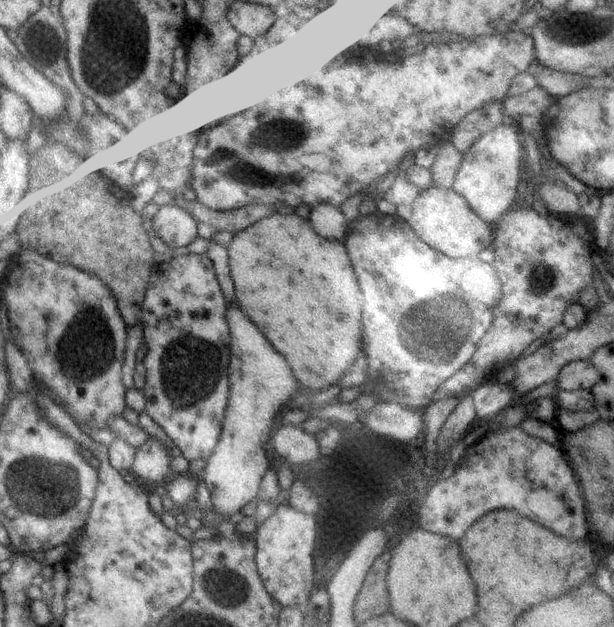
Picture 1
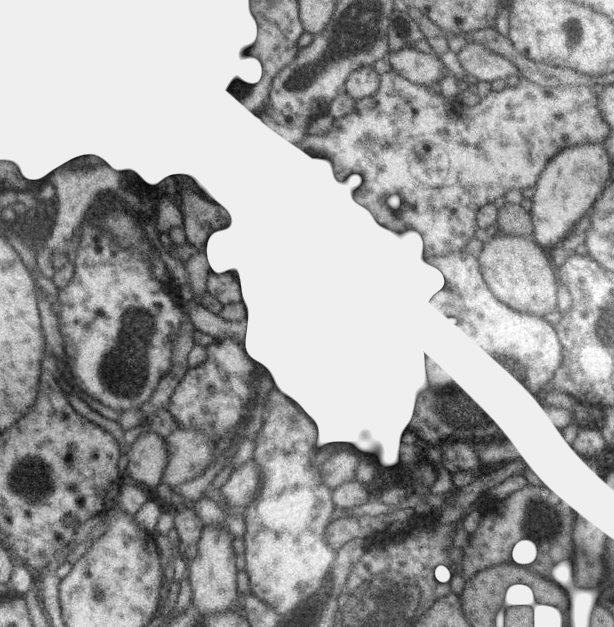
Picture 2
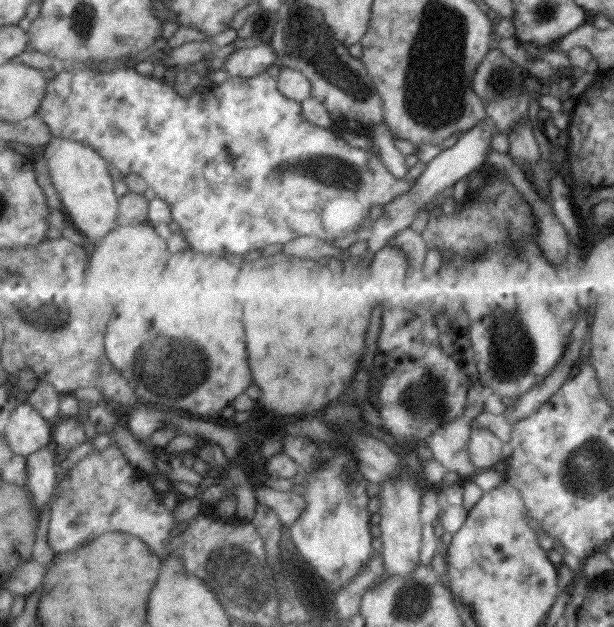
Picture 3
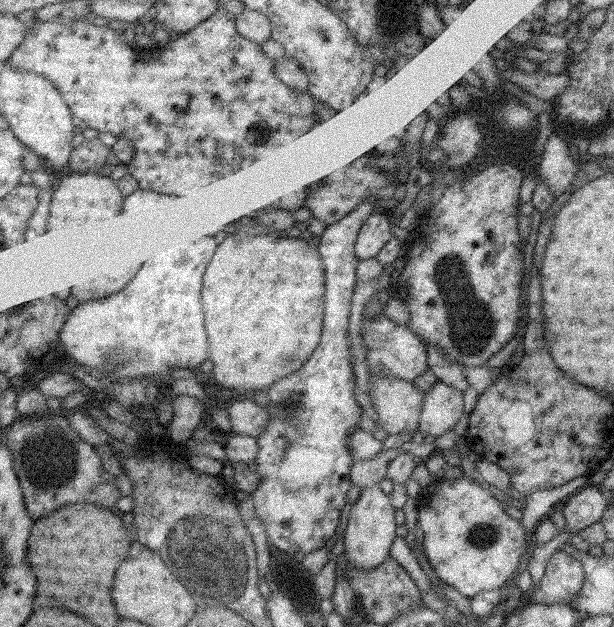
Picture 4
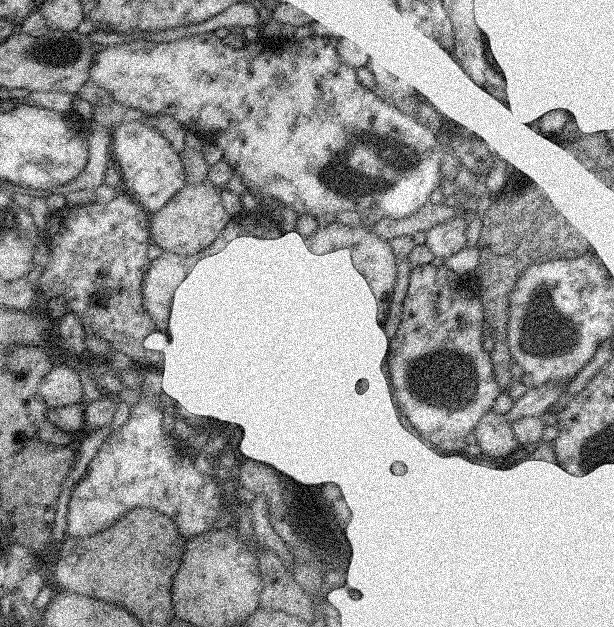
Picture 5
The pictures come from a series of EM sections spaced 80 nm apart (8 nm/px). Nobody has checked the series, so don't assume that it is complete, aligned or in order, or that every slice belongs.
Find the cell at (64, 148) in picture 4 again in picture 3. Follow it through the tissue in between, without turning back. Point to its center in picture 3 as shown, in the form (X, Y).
(80, 175)

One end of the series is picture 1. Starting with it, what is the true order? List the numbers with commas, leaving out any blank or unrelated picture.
1, 5, 3, 2, 4

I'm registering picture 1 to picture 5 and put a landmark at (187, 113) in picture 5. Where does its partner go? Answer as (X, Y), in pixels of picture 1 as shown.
(449, 118)

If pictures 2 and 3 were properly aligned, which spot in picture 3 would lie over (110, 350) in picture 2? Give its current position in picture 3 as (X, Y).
(524, 336)

